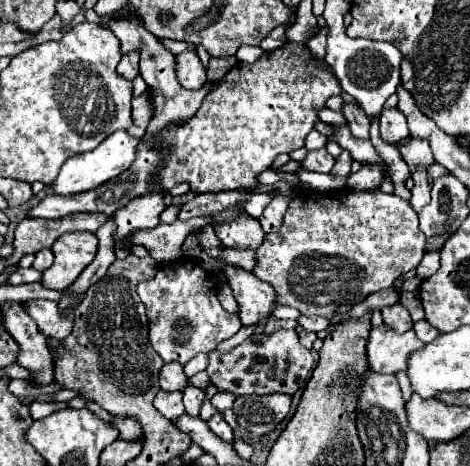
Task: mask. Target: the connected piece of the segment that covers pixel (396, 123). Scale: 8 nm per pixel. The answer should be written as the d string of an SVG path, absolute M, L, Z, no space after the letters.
M385 107L381 111L381 115L379 115L379 127L381 127L383 141L387 141L391 145L409 135L407 119L405 119L405 115L397 107L395 109L387 109Z

